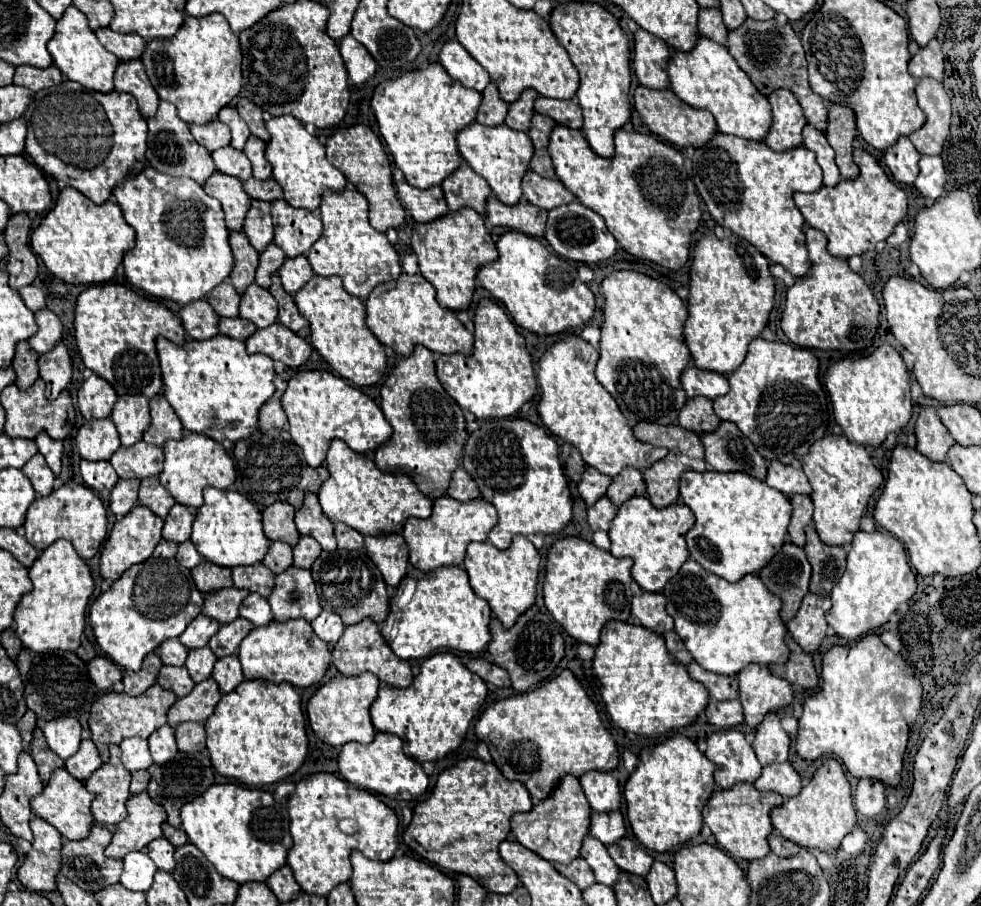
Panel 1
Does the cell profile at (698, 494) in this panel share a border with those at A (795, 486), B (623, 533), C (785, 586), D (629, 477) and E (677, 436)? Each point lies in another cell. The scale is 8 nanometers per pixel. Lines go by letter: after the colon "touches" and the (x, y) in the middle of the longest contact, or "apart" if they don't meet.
A: touches (777, 490)
B: touches (690, 528)
C: touches (773, 557)
D: apart
E: touches (680, 479)

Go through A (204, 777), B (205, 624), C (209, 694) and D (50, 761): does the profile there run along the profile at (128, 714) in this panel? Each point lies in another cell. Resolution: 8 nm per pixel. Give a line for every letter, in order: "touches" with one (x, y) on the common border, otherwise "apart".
A: apart
B: apart
C: touches (169, 709)
D: apart

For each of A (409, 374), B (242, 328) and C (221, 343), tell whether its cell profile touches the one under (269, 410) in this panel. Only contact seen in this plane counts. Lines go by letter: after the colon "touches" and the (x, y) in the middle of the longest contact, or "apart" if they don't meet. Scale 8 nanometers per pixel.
A: apart
B: apart
C: touches (260, 408)

